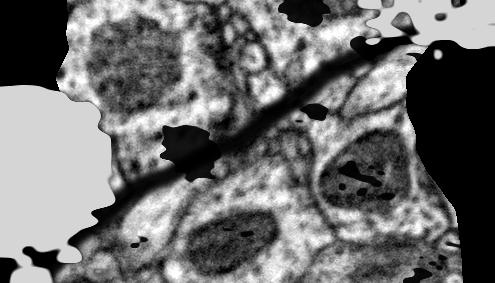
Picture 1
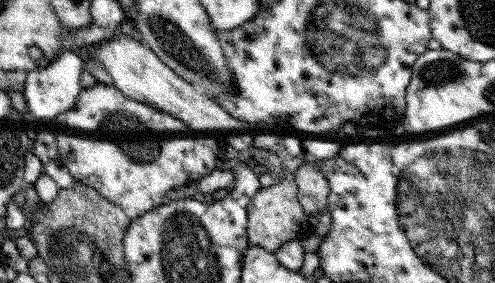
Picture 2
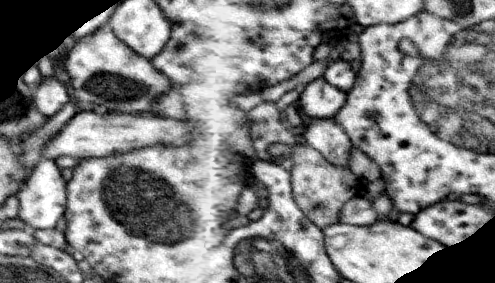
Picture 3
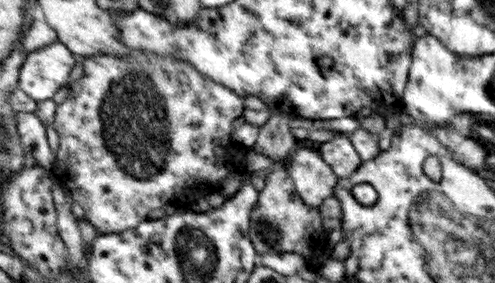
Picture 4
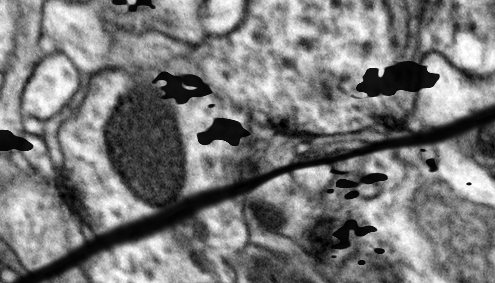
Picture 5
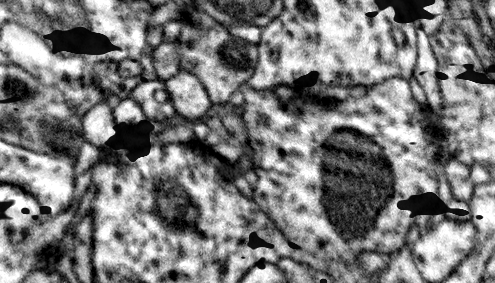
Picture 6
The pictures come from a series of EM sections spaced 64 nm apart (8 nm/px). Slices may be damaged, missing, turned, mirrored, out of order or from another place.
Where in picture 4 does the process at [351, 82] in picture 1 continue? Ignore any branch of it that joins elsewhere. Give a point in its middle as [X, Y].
[281, 223]

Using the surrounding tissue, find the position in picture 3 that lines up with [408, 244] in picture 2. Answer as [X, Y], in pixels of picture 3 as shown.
[447, 147]

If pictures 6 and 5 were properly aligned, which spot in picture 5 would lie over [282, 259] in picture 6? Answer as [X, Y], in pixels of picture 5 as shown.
[199, 41]

